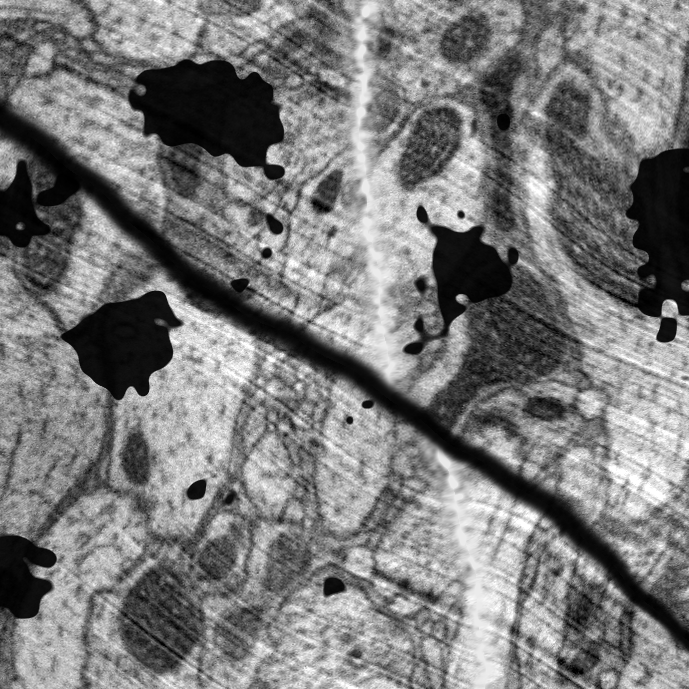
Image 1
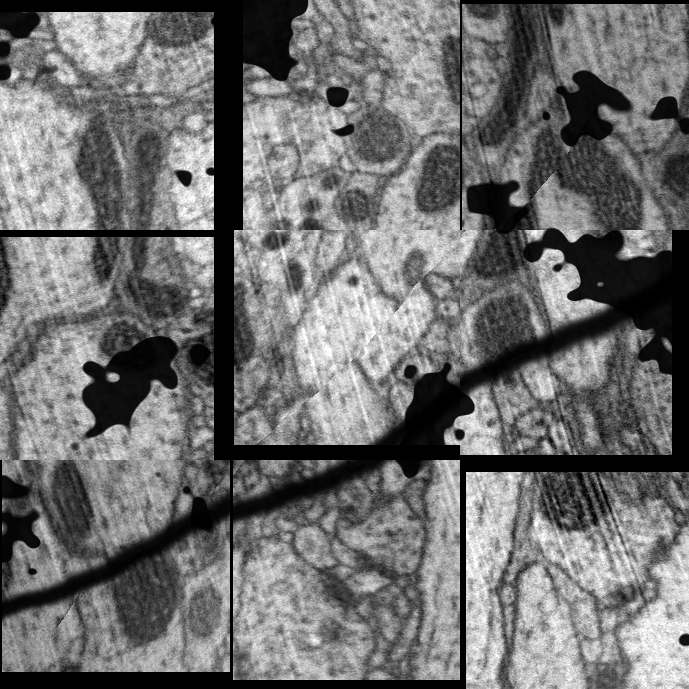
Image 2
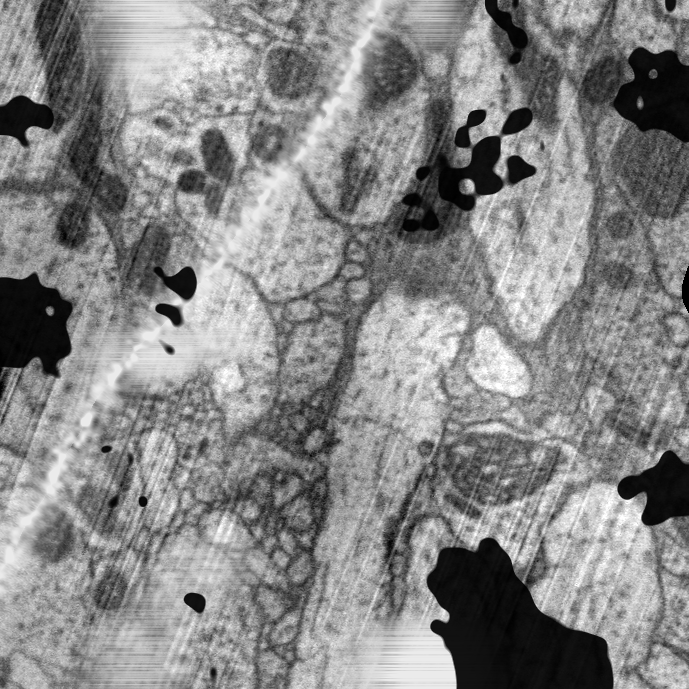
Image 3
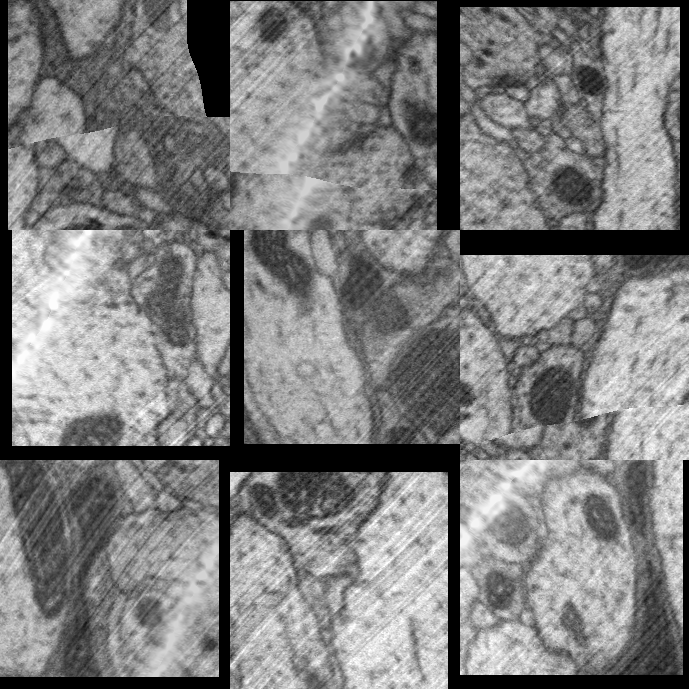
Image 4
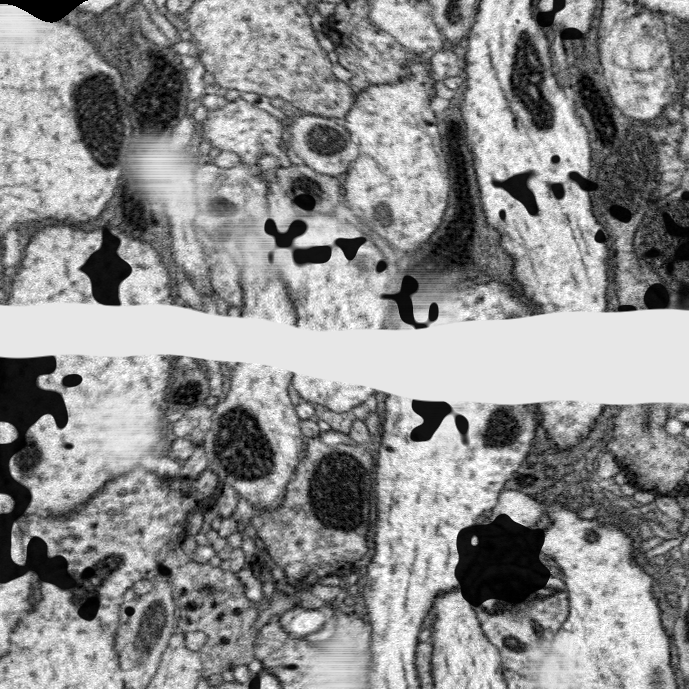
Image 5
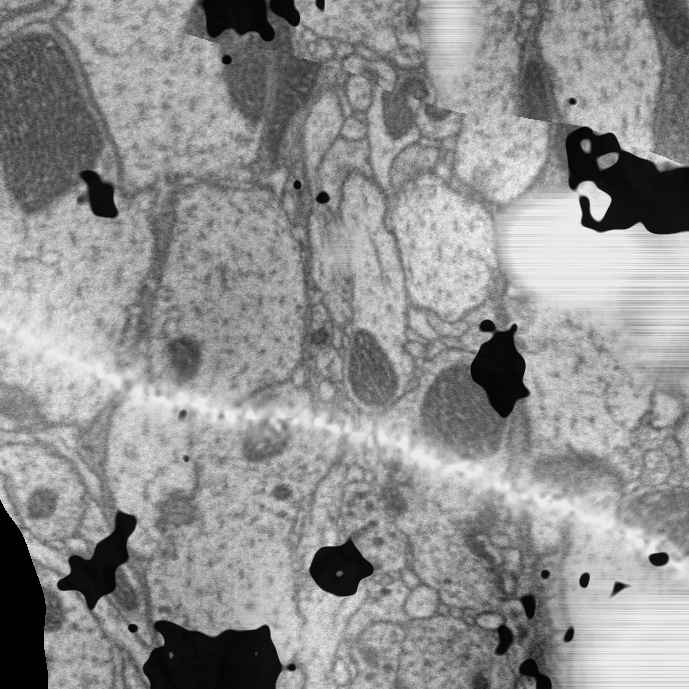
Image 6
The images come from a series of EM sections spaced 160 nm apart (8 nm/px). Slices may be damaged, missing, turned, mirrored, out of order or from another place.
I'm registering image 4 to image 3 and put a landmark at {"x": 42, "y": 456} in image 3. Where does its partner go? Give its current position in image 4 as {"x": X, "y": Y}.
{"x": 98, "y": 245}

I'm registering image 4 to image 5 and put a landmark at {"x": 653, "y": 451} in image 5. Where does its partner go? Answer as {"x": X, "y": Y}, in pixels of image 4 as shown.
{"x": 165, "y": 36}

